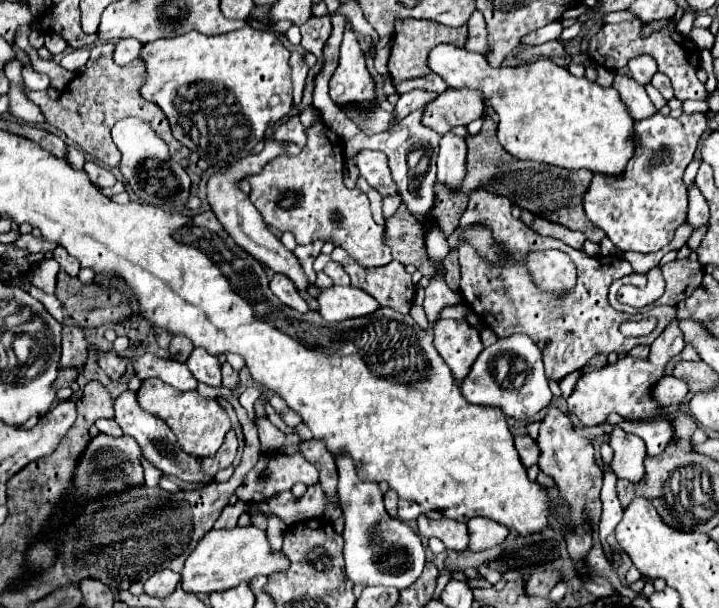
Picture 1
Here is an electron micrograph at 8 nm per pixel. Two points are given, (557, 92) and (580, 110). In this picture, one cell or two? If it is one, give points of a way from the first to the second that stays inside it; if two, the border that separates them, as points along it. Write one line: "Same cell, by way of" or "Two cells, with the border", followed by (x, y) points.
Same cell, by way of (564, 107)

